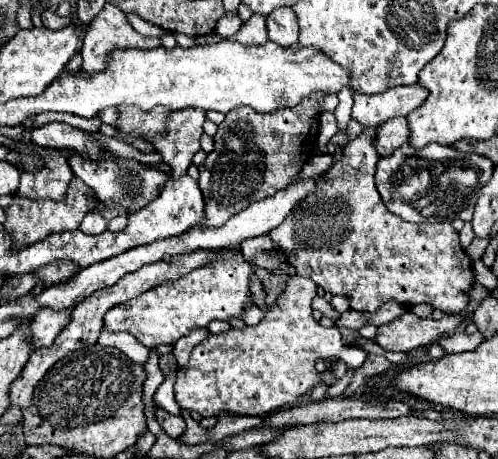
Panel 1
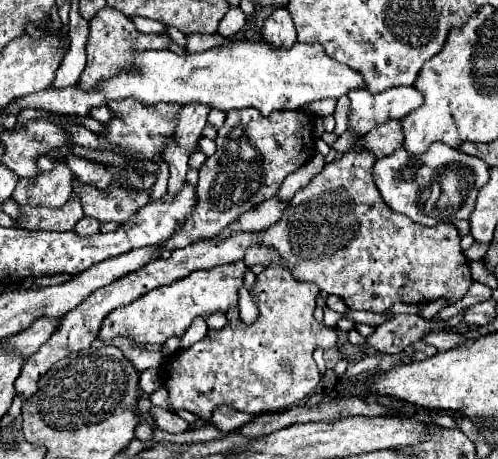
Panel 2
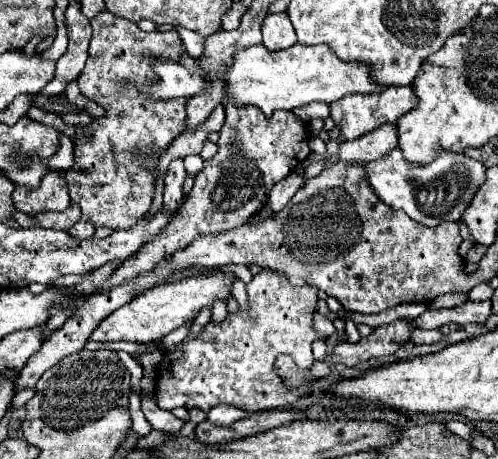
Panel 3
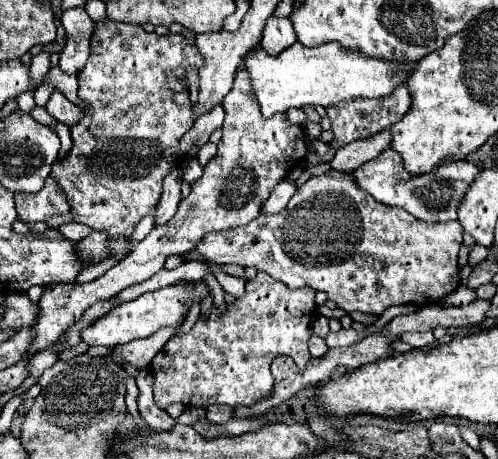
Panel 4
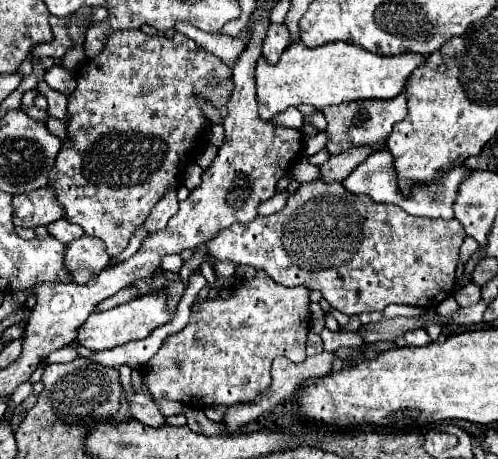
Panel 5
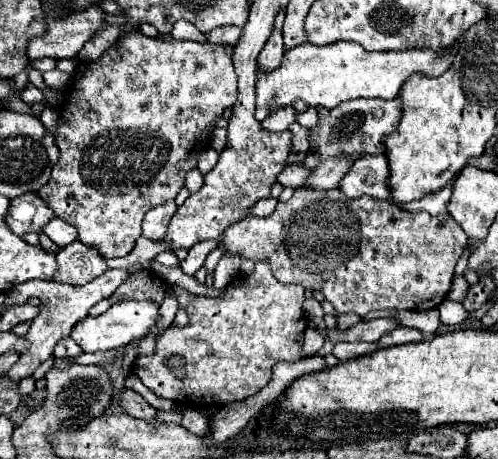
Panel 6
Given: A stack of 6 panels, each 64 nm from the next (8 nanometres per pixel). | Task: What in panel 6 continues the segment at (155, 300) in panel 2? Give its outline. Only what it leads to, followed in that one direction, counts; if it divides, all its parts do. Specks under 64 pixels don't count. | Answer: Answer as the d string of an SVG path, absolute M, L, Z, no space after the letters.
M142 300L142 302L118 302L96 318L86 316L84 320L80 320L80 324L76 324L72 328L70 336L84 352L112 350L112 348L126 346L136 338L142 338L150 330L150 326L156 322L156 318L158 318L158 304L154 304L154 302L146 302L146 300Z

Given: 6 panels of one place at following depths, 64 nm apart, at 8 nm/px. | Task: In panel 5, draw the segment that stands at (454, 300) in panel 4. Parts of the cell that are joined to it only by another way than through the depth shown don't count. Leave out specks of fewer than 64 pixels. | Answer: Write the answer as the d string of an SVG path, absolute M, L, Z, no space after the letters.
M468 282L464 288L460 288L460 290L454 294L454 298L456 298L456 302L458 302L462 308L472 306L472 304L476 304L476 302L480 300L480 286L474 284L474 282Z

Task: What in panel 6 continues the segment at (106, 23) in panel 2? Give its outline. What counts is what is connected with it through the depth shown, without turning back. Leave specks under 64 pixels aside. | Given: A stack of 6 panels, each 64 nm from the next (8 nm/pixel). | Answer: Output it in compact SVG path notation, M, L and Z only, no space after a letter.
M140 32L130 34L126 38L116 40L116 44L104 52L104 56L92 64L80 64L78 70L72 74L72 86L68 88L66 102L60 110L58 124L54 128L54 140L60 150L60 160L52 168L52 176L46 186L42 186L36 194L44 200L48 208L52 208L54 216L72 224L78 232L78 242L88 244L90 248L96 248L100 256L104 258L116 258L116 256L126 256L136 240L140 238L140 224L144 214L164 202L170 202L178 196L178 192L184 188L186 174L196 168L196 158L198 152L204 150L212 138L212 130L216 128L216 120L222 116L226 108L232 108L236 102L236 72L232 64L232 48L228 46L212 46L212 44L200 44L200 42L188 42L188 40L162 40L162 38L148 38Z

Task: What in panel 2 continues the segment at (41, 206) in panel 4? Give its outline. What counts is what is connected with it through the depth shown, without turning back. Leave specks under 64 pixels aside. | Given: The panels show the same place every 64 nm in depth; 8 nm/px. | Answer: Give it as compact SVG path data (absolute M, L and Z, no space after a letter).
M58 162L54 170L40 172L34 180L20 180L12 200L20 206L48 206L48 208L60 208L68 202L72 192L72 170Z

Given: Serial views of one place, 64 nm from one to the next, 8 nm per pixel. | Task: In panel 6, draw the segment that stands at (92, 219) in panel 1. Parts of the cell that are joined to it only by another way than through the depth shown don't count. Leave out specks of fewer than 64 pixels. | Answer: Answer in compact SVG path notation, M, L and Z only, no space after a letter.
M50 220L44 228L42 234L46 234L54 244L58 244L60 248L64 248L68 242L76 240L76 228L72 228L70 224L64 224L64 220Z

